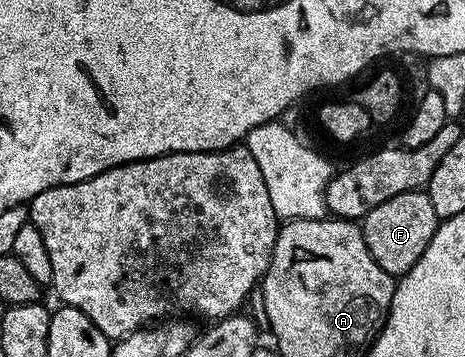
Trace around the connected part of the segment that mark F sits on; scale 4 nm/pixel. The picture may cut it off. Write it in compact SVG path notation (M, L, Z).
M419 190L396 194L396 198L388 198L388 202L380 202L376 210L372 210L367 216L362 217L360 227L364 234L364 242L368 246L368 254L380 266L380 270L387 272L389 276L400 278L428 250L428 242L432 242L432 234L436 234L440 218L432 206L432 198L429 191Z

